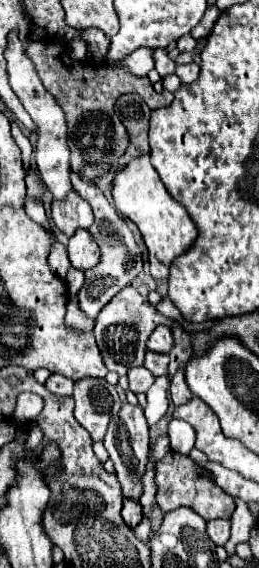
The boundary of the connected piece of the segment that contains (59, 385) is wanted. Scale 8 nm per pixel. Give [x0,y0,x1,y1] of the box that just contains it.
[45,375,73,395]

